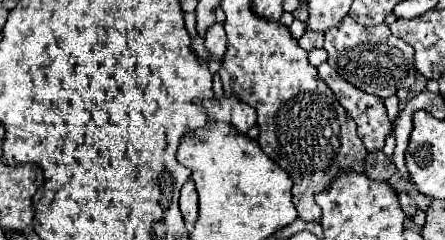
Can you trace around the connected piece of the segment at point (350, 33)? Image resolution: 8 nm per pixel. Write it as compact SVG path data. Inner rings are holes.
M350 16L342 18L338 26L330 28L326 32L324 50L328 52L328 64L350 84L354 84L358 90L364 90L368 94L380 96L382 100L388 96L394 96L400 88L412 88L416 80L416 68L414 68L414 48L406 44L404 40L396 38L388 24L380 26L360 26Z

